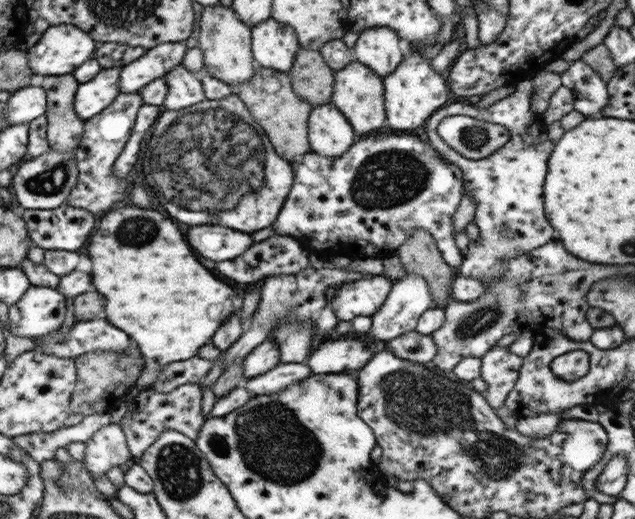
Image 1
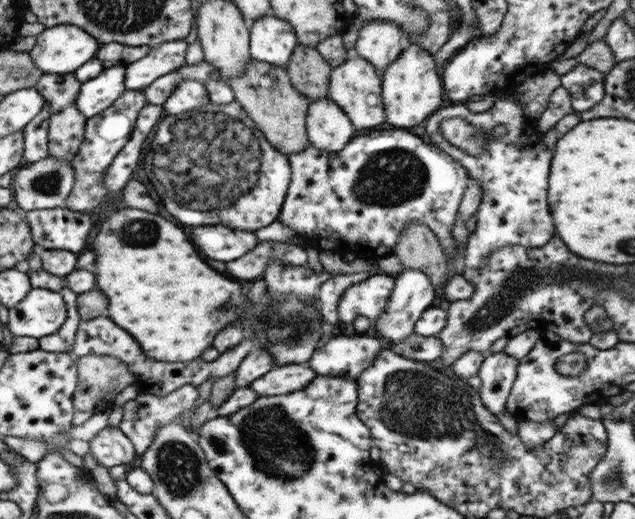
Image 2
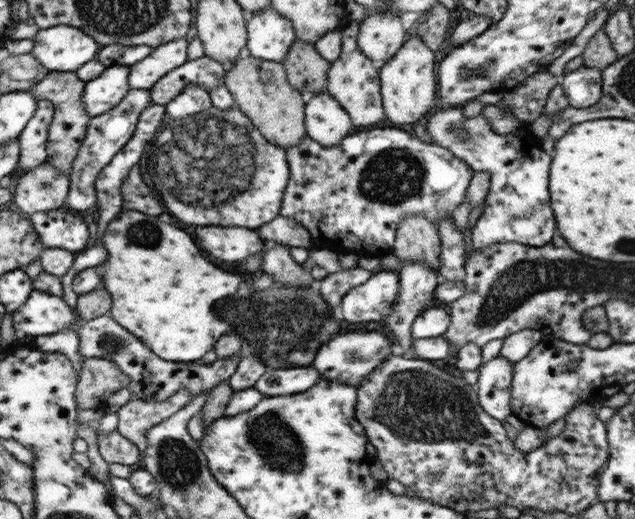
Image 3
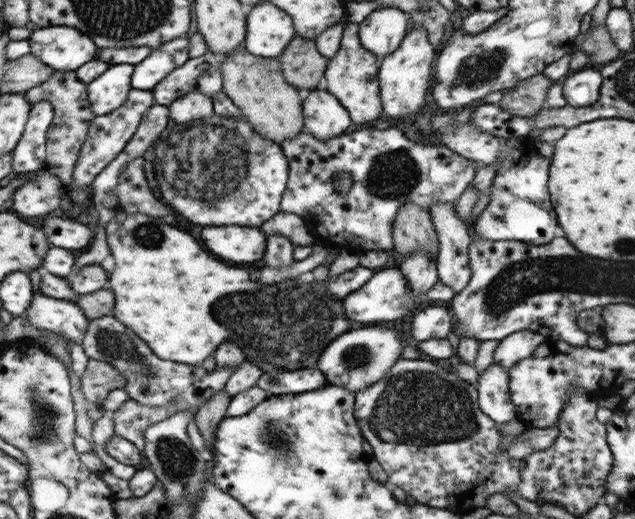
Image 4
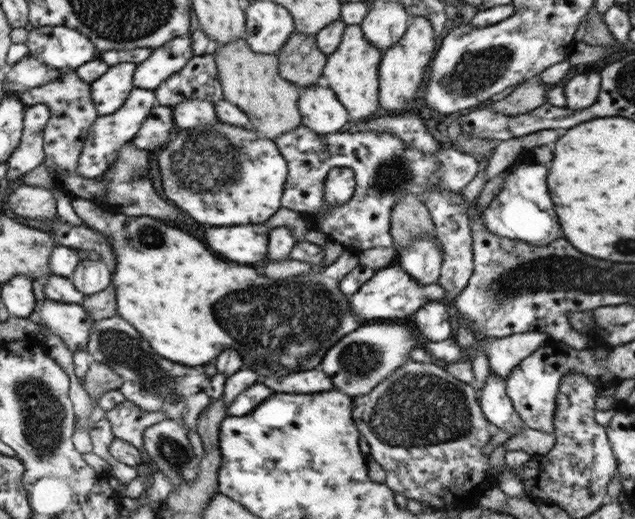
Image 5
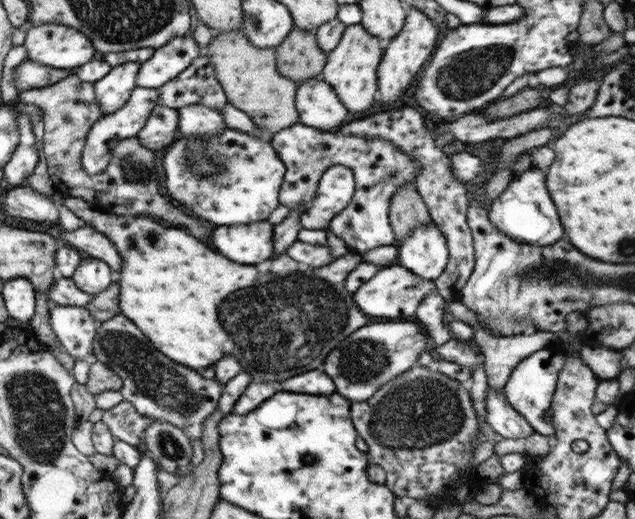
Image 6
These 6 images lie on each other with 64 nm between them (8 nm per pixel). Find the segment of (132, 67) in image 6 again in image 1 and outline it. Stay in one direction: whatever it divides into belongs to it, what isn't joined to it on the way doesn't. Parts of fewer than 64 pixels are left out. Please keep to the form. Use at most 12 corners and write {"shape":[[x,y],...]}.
{"shape":[[121,68],[77,86],[73,108],[87,122],[119,96]]}

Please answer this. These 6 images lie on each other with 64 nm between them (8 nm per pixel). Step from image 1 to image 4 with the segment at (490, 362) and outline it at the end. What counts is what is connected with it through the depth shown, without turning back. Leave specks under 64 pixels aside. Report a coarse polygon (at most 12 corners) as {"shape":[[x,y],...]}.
{"shape":[[491,364],[477,378],[479,410],[497,424],[513,418],[509,372]]}

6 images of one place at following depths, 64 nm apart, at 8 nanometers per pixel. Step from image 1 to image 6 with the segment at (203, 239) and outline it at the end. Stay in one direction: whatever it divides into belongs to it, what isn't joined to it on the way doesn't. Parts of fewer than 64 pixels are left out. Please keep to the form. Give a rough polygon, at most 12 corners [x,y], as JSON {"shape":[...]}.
{"shape":[[273,224],[217,226],[213,248],[237,264],[273,258]]}

